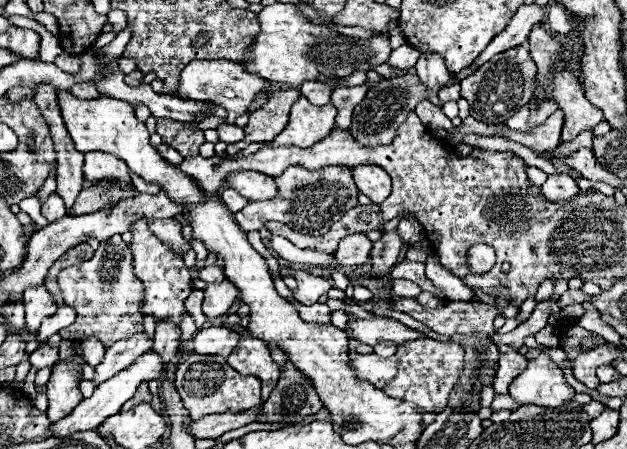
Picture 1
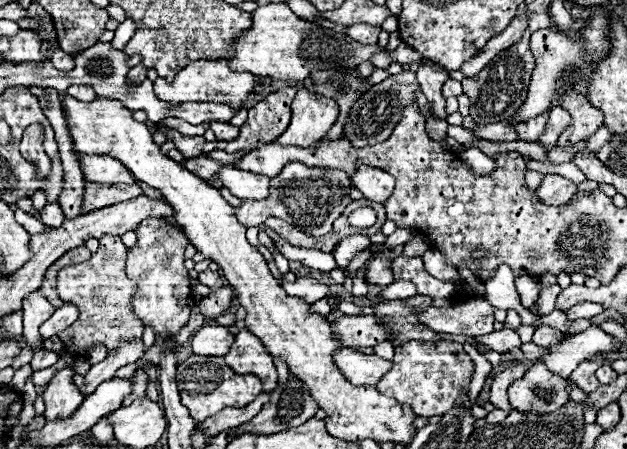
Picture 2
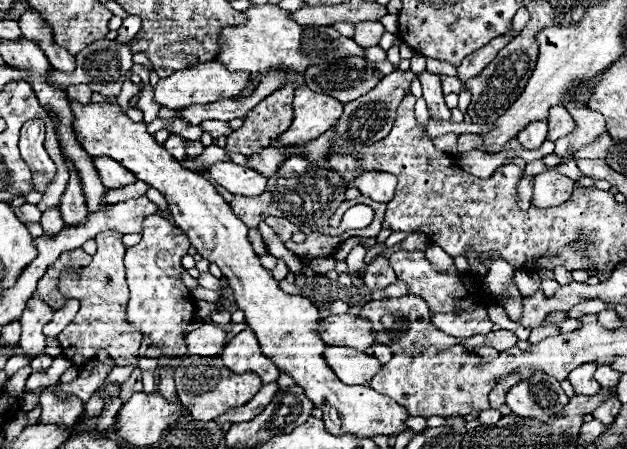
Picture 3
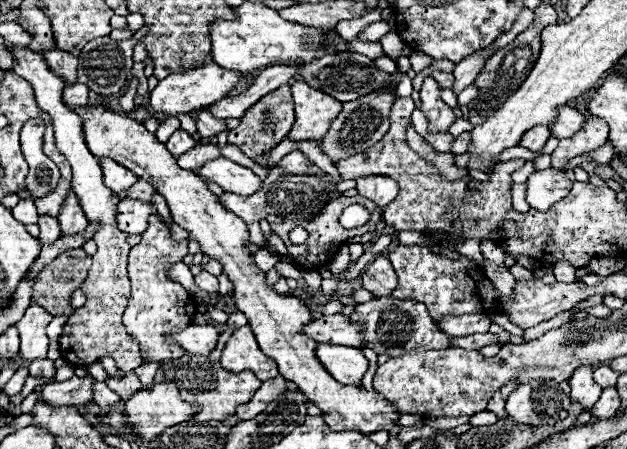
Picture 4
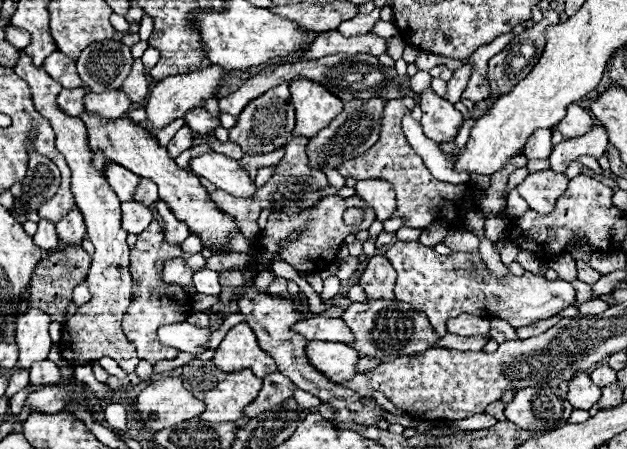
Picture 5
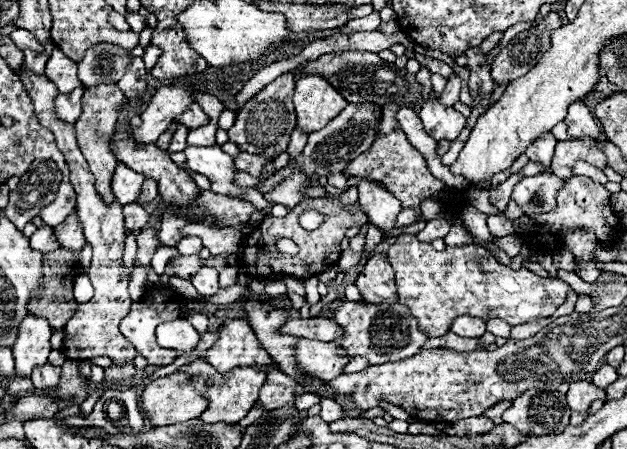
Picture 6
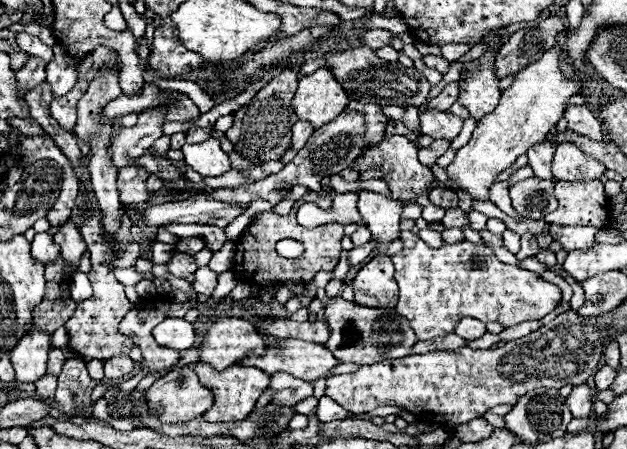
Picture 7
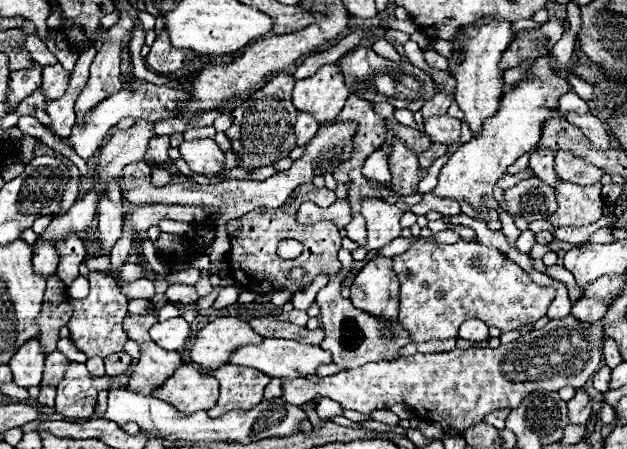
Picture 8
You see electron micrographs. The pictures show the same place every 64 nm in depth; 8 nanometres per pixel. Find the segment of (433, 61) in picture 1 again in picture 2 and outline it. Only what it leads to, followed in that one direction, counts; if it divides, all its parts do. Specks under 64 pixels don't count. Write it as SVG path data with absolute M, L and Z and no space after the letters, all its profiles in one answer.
M420 62L420 68L416 74L418 74L418 84L422 86L422 92L432 106L432 112L440 118L446 118L446 110L444 110L446 102L444 102L440 90L444 86L444 80L450 78L448 72L436 62Z

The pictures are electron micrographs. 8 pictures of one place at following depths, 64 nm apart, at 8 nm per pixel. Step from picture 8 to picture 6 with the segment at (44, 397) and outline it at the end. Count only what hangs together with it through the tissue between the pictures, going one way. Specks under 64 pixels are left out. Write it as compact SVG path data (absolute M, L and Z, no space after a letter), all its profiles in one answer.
M46 362L40 368L36 368L36 372L32 372L30 378L32 378L36 390L54 390L58 386L60 374L62 374L62 368Z

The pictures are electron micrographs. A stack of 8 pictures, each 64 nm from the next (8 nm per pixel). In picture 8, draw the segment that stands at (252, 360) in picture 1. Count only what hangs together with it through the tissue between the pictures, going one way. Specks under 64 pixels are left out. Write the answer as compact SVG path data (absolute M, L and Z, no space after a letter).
M232 316L216 318L196 334L190 358L210 370L222 368L240 344L260 344L260 340L264 338L258 336L246 320Z

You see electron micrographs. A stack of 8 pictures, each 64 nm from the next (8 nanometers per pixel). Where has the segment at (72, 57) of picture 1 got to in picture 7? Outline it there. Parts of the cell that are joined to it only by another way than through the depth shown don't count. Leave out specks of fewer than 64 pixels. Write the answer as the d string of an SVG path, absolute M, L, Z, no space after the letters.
M54 44L52 50L54 50L54 58L52 64L46 66L46 82L52 86L54 96L58 98L74 88L78 80L78 72L76 72L76 64L66 62L66 54L60 44Z

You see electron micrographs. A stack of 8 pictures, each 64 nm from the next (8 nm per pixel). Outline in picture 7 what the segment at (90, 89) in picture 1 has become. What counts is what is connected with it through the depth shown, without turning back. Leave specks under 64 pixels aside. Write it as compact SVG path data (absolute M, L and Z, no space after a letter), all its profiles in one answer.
M86 56L84 60L78 62L78 82L72 88L72 92L68 92L62 98L54 98L52 104L50 104L52 116L62 124L64 130L72 130L74 124L76 124L76 120L78 120L76 100L80 100L80 96L84 94L84 88L88 88L88 80L84 78L84 74L86 74L88 68L90 68L90 62L88 62L88 56Z

